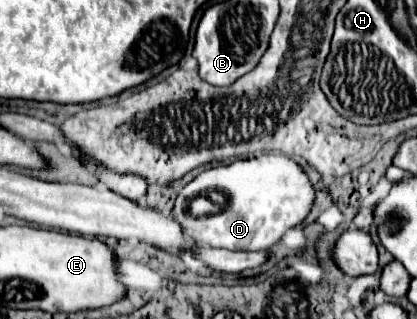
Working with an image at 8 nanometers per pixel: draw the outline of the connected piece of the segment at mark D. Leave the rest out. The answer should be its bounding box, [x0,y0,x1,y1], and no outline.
[172,154,314,252]

